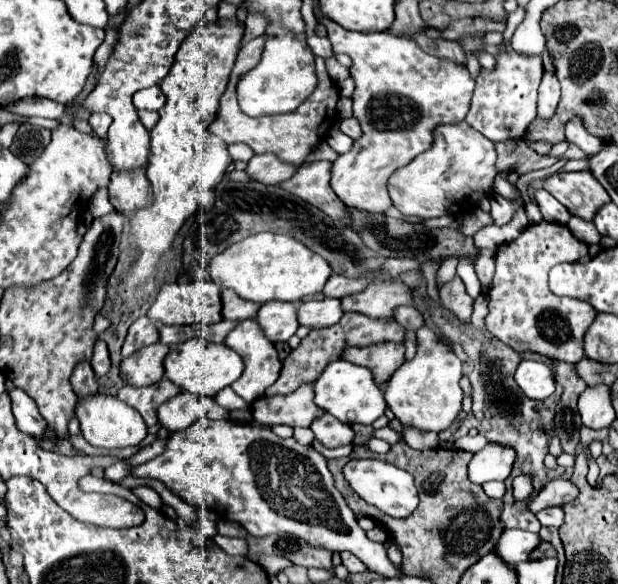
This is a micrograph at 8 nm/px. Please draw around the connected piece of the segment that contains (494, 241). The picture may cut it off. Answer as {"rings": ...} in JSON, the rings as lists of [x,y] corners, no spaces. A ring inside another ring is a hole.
{"rings":[[[524,206],[519,208],[519,213],[513,217],[509,223],[505,223],[503,227],[497,225],[489,225],[489,227],[481,227],[475,235],[475,247],[487,247],[487,249],[497,249],[501,243],[509,243],[513,239],[517,239],[517,235],[521,235],[521,231],[527,227],[527,217],[525,217]]]}

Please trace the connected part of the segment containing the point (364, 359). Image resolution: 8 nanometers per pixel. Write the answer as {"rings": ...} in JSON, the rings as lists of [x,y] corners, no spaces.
{"rings":[[[381,343],[373,347],[363,347],[363,349],[357,349],[357,347],[345,349],[343,359],[369,367],[375,379],[379,383],[385,383],[397,371],[397,367],[403,365],[405,361],[403,355],[405,355],[403,343]]]}

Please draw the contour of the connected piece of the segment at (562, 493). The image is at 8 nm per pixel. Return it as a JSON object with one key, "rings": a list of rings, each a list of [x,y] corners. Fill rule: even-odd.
{"rings":[[[553,479],[535,497],[531,497],[527,509],[531,513],[539,513],[543,507],[553,507],[553,505],[561,507],[575,497],[577,497],[577,489],[573,487],[573,483],[569,483],[567,479]]]}

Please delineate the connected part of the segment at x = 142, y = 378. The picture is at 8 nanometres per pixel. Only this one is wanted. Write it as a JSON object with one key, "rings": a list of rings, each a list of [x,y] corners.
{"rings":[[[153,343],[141,347],[121,363],[121,377],[125,383],[143,387],[149,383],[157,383],[163,377],[163,359],[169,353],[169,347],[163,343]]]}

